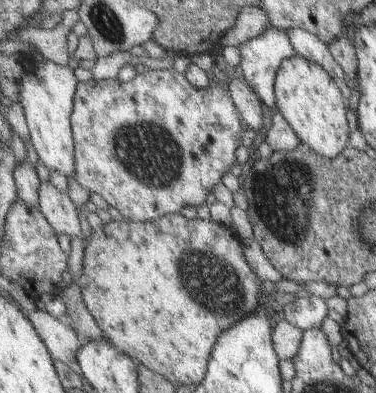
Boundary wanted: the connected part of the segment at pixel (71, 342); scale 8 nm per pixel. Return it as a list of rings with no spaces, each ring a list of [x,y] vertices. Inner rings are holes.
[[[35,309],[28,317],[37,328],[41,338],[45,340],[53,358],[65,363],[80,377],[84,376],[78,361],[78,354],[83,343],[78,345],[78,335],[74,333],[74,329],[62,323],[60,317],[56,319],[44,311]]]

